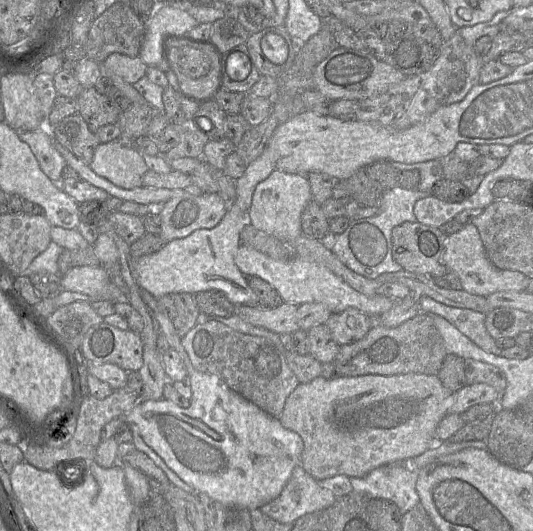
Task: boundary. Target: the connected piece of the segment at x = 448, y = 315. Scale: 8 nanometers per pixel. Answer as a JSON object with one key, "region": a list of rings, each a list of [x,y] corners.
{"region":[[[428,296],[421,297],[420,310],[420,313],[436,314],[445,318],[478,347],[500,356],[501,349],[485,327],[486,314],[472,309],[451,307]]]}

